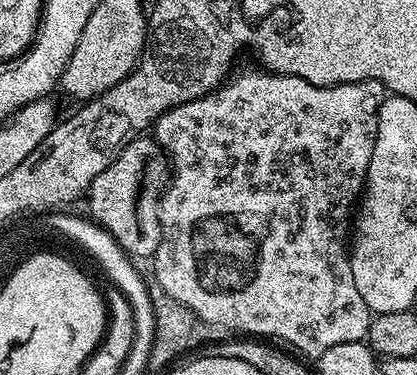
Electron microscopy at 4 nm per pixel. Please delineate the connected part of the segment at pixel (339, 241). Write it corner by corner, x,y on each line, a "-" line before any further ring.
237,72
231,79
225,80
219,89
204,97
176,105
156,120
154,138
160,149
170,158
171,178
160,200
161,243
154,256
154,281
166,289
167,295
174,295
178,303
190,307
190,311
194,311
194,315
198,315
206,323
222,324
240,335
285,341
280,343
285,346
293,345
288,347
297,354
319,359
326,351
330,351
330,347
338,347
338,343
364,341
374,316
372,310
366,307
366,299
358,295
358,287
354,283
350,256
350,222
353,220
354,206
361,196
364,182
368,180
370,155
374,155
378,115
386,90
380,81
315,85
306,83
306,79
287,77
281,73
259,72

